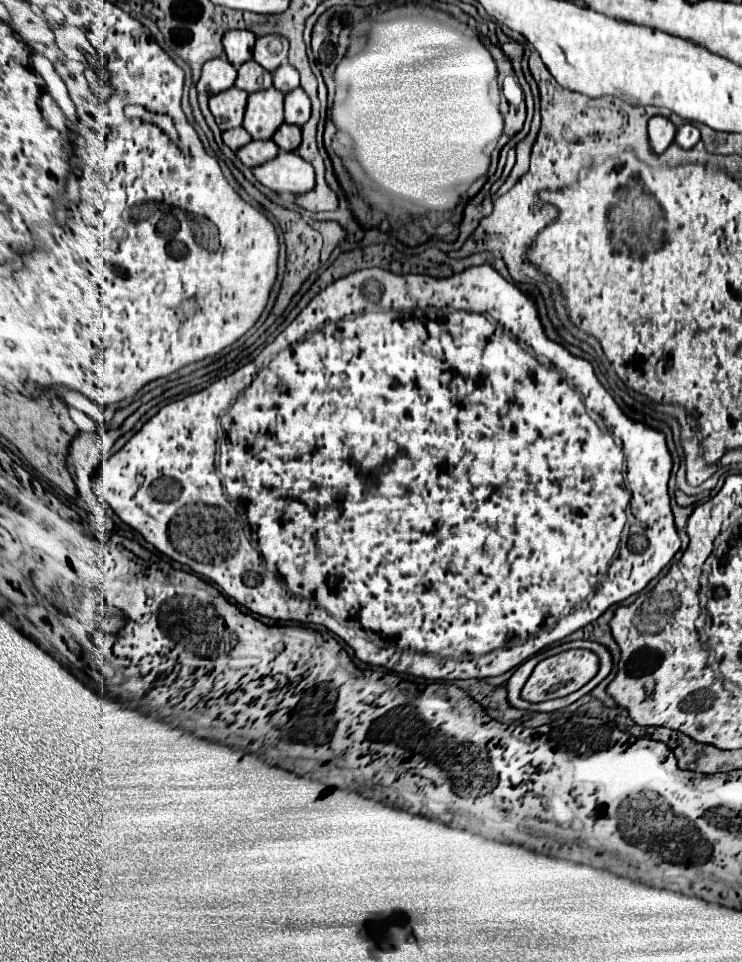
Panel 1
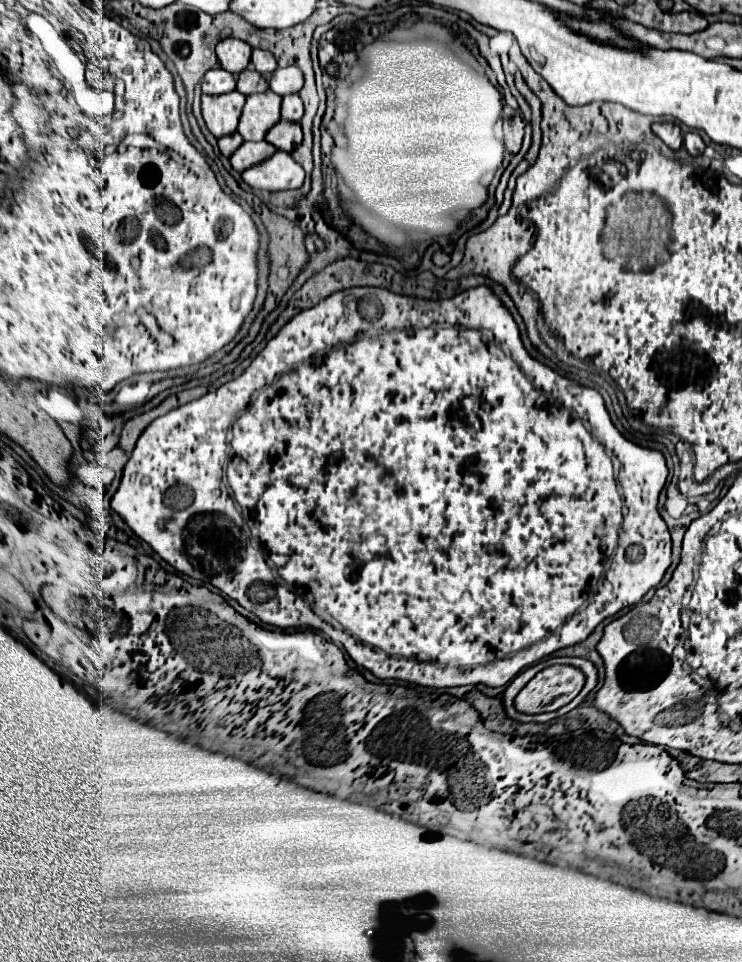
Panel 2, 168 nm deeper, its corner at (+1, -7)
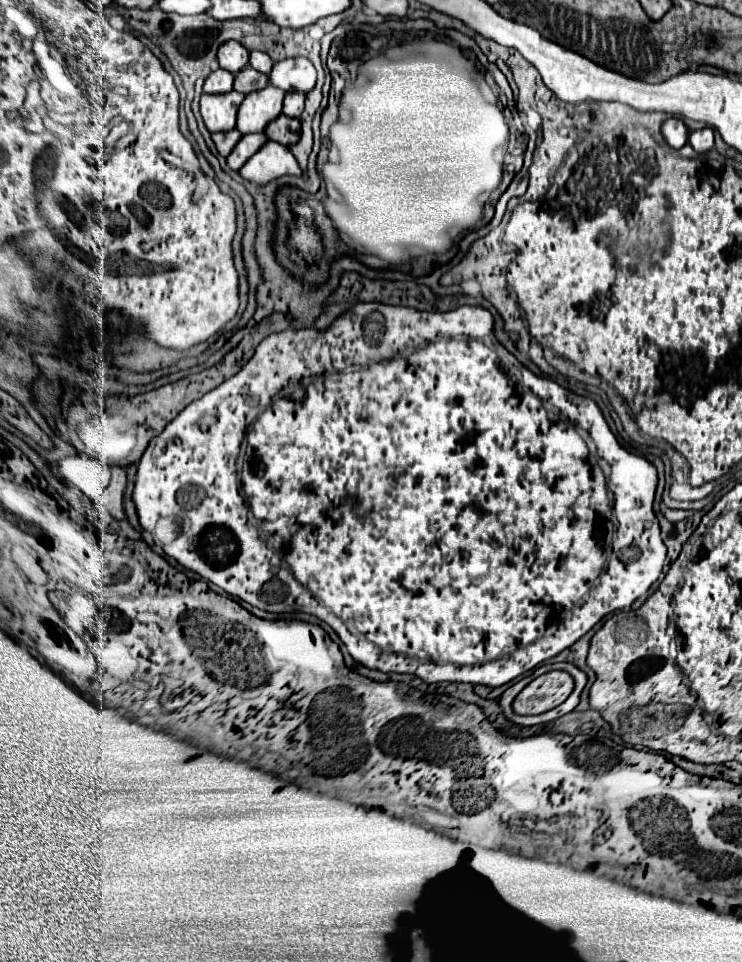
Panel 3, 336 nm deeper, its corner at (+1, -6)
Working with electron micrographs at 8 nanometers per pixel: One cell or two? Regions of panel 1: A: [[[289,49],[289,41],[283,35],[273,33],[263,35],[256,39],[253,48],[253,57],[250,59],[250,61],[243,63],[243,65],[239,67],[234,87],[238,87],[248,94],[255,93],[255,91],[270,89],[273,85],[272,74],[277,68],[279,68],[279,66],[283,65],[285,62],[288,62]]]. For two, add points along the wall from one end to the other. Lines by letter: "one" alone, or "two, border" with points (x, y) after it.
A: two, border (251, 58), (262, 66), (272, 73)

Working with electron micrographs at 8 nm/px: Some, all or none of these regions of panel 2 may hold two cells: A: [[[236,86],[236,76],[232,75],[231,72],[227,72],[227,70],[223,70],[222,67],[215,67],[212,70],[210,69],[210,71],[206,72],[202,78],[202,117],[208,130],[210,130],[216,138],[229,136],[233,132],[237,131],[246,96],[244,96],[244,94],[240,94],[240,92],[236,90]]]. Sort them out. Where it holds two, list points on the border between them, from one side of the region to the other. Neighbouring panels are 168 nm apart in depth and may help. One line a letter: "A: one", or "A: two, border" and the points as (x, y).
A: two, border (235, 90), (216, 95), (202, 93)

